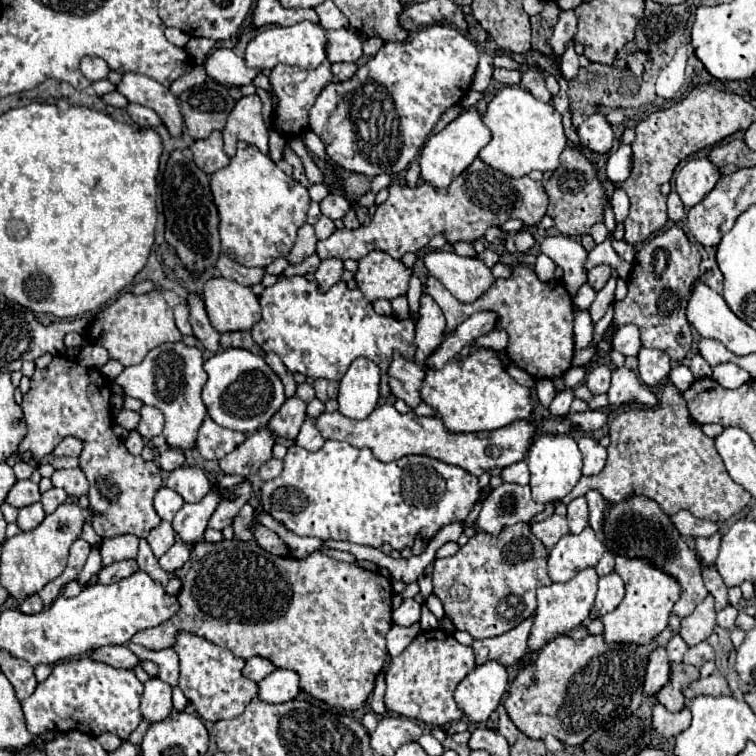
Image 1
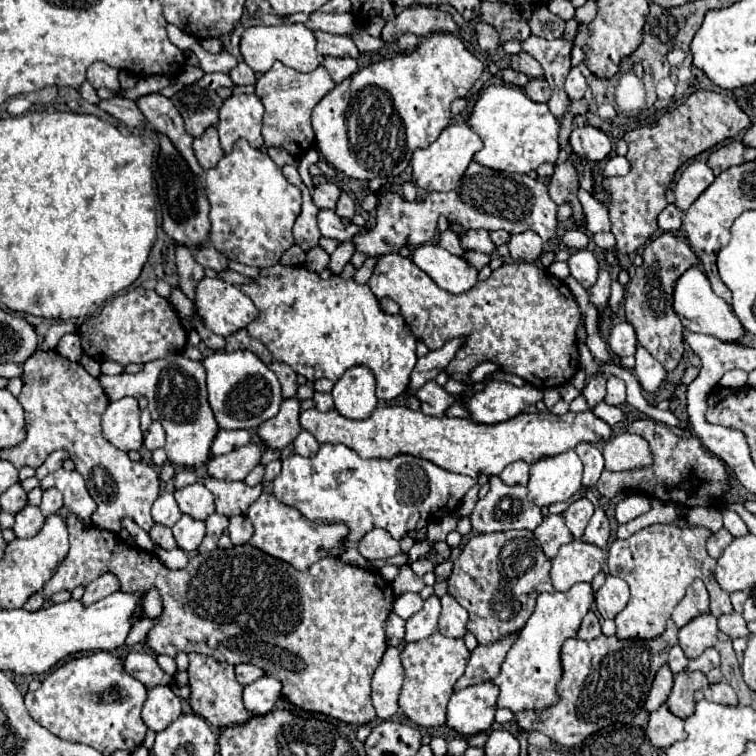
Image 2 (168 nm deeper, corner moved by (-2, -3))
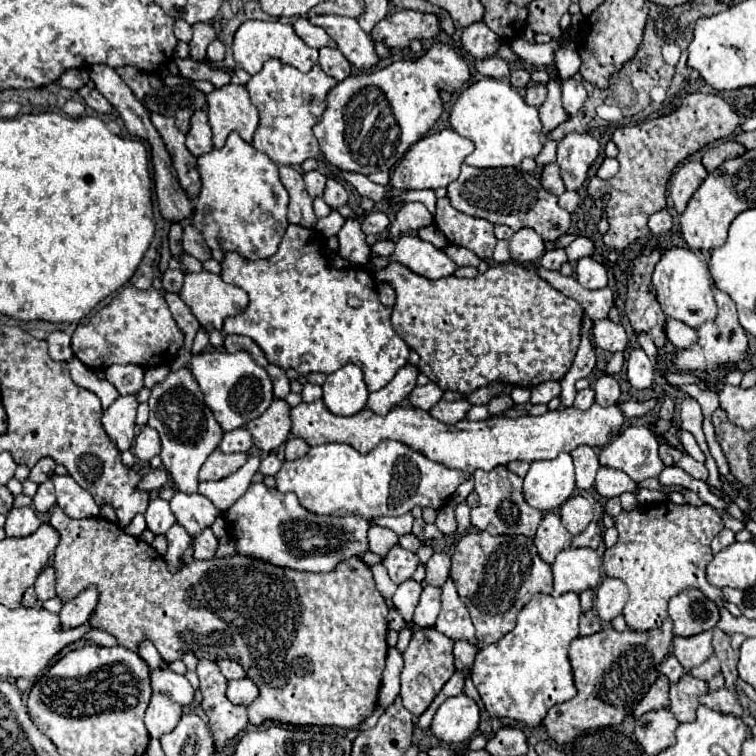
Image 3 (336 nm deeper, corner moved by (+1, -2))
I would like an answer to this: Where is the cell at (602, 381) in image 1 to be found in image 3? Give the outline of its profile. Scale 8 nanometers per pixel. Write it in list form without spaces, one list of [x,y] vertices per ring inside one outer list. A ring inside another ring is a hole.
[[[592,388],[580,390],[580,392],[576,394],[574,408],[578,408],[578,410],[588,410],[592,404],[594,404],[594,390],[592,390]]]

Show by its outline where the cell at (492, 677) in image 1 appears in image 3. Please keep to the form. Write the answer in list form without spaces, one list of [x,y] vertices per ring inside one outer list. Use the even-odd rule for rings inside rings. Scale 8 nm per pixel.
[[[464,694],[444,700],[432,720],[432,734],[446,744],[460,744],[470,740],[480,722],[480,708],[476,702]]]

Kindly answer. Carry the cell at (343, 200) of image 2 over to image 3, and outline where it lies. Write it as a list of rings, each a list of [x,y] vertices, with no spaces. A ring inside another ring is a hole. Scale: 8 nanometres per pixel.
[[[330,178],[330,180],[326,182],[322,200],[324,200],[330,208],[338,208],[338,206],[344,206],[344,204],[346,204],[346,200],[348,200],[348,192],[344,190],[344,186],[342,186],[338,180]]]

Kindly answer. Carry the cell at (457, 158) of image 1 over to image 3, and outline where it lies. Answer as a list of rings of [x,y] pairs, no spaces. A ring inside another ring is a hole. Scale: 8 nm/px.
[[[452,128],[432,132],[422,136],[416,144],[410,146],[402,162],[394,168],[390,184],[398,190],[422,190],[422,188],[446,188],[450,182],[454,182],[460,176],[460,166],[464,158],[474,150],[474,144],[468,138],[462,138]]]

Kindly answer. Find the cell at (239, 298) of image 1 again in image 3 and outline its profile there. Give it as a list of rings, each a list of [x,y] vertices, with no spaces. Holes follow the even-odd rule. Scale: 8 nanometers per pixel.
[[[198,272],[186,274],[180,298],[204,328],[222,328],[228,316],[242,312],[248,306],[248,294],[232,284],[226,284],[218,274]]]

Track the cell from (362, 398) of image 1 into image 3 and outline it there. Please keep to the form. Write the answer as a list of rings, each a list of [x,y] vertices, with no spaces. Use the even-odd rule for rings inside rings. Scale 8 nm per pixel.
[[[354,364],[342,366],[338,372],[326,376],[322,384],[322,400],[336,416],[352,416],[366,406],[368,388],[362,370]]]

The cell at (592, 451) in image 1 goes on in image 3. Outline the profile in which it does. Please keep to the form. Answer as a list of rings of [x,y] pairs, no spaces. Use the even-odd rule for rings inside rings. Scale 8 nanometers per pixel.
[[[578,446],[572,450],[572,460],[576,466],[576,486],[588,490],[594,486],[594,476],[600,466],[598,454],[590,446]]]

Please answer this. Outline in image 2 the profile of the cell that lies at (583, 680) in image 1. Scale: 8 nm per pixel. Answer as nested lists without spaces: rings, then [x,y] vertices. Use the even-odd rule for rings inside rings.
[[[669,619],[661,637],[651,641],[617,639],[599,635],[591,641],[567,639],[561,647],[563,675],[557,683],[559,703],[541,711],[519,711],[517,723],[525,731],[541,731],[559,745],[579,745],[591,733],[611,725],[613,721],[631,723],[643,709],[649,687],[657,669],[667,661],[671,645],[677,643],[677,627]]]

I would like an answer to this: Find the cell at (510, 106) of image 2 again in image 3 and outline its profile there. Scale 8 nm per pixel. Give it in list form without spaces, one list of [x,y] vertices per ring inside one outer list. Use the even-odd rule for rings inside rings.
[[[482,78],[464,88],[452,104],[448,122],[460,136],[474,142],[474,152],[464,160],[474,168],[520,166],[522,158],[534,158],[542,150],[544,132],[538,108],[526,104],[516,88],[496,78]]]

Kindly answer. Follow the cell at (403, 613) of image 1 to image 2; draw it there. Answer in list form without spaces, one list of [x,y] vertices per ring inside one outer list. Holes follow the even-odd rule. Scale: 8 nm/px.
[[[403,593],[403,595],[395,601],[393,611],[395,611],[399,617],[409,619],[411,615],[415,615],[415,613],[421,609],[421,605],[423,605],[423,601],[421,601],[421,597],[419,597],[417,593]]]

